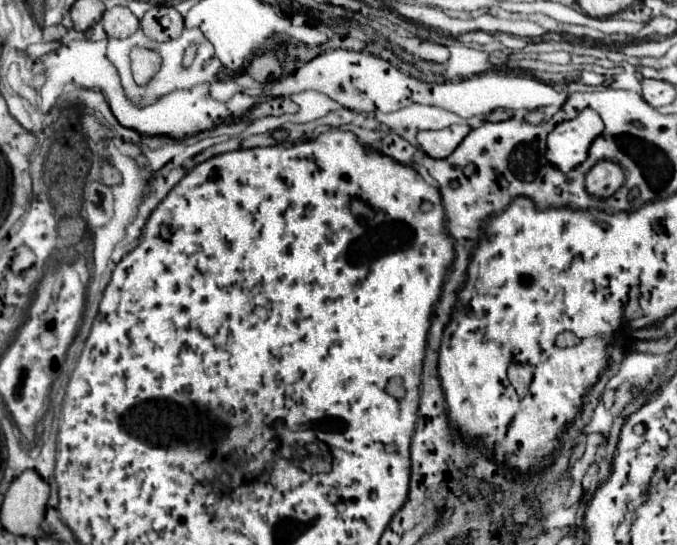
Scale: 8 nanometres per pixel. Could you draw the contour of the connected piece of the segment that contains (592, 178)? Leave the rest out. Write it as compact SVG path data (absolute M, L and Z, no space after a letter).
M612 161L596 163L586 175L586 191L596 199L612 197L624 183L624 171Z

